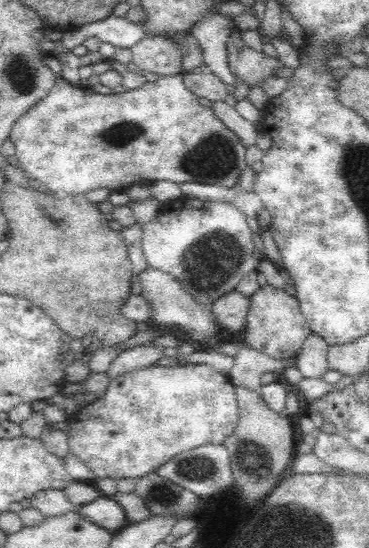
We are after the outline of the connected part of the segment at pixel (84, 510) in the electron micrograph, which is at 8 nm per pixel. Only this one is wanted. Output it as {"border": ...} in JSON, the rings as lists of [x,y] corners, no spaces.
{"border":[[[102,495],[96,501],[76,508],[76,512],[108,530],[118,531],[130,523],[124,508],[116,500]]]}

